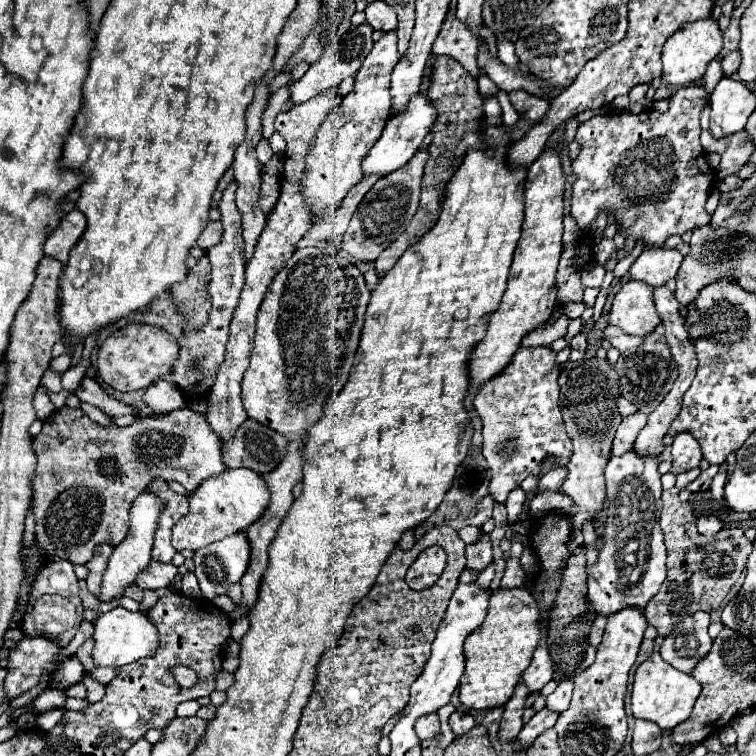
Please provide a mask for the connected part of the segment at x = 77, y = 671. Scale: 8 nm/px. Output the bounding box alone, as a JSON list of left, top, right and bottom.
[49,656,85,690]

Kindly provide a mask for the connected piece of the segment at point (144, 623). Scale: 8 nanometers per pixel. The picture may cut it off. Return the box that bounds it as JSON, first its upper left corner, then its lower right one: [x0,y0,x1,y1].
[91,606,157,668]

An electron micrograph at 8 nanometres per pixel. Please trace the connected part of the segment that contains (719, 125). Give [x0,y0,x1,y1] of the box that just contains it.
[711,78,755,138]

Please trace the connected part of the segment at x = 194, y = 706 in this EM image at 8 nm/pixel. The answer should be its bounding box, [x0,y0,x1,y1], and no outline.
[177,702,199,718]

